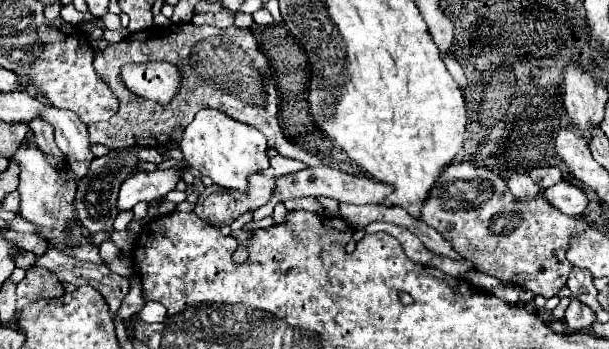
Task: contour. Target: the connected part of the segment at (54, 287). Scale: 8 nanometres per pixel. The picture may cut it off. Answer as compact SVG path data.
M29 268L25 278L17 284L17 310L39 298L59 298L63 296L61 282L45 268Z

